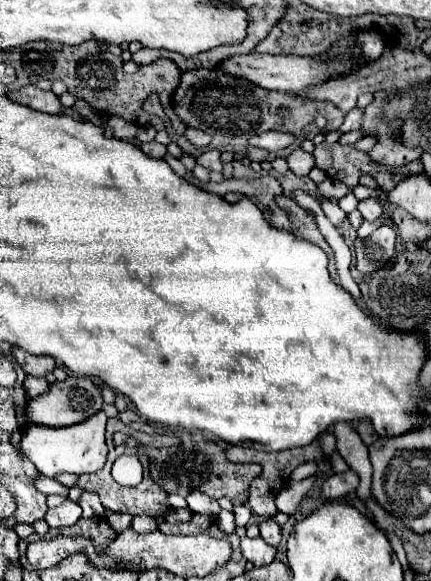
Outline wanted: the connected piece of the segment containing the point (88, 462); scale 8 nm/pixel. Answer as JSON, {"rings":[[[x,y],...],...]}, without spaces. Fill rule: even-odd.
{"rings":[[[103,411],[95,413],[91,419],[71,425],[71,427],[37,427],[29,425],[23,429],[23,439],[19,443],[23,455],[37,467],[39,473],[47,477],[55,477],[59,473],[95,473],[103,469],[107,457],[105,445],[105,423],[107,415]]]}

